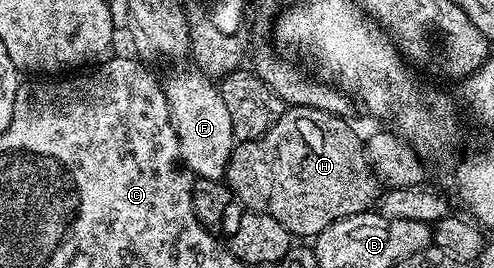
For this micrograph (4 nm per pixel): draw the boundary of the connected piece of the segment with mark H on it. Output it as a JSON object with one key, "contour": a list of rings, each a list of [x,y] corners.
{"contour":[[[310,106],[285,107],[282,118],[278,118],[278,122],[274,122],[274,126],[270,126],[270,130],[266,130],[266,134],[262,134],[256,140],[239,141],[233,147],[232,157],[226,169],[226,183],[232,189],[233,197],[239,203],[241,200],[244,203],[243,207],[247,211],[257,212],[258,214],[270,214],[270,218],[282,222],[282,226],[286,226],[286,230],[296,238],[315,238],[322,230],[326,230],[326,226],[330,226],[334,222],[338,222],[347,216],[353,216],[359,212],[369,211],[378,200],[378,191],[376,192],[378,179],[368,163],[368,157],[365,155],[365,145],[362,143],[361,137],[356,137],[355,130],[346,121],[348,120],[343,115],[328,113],[326,110],[314,109]]]}

